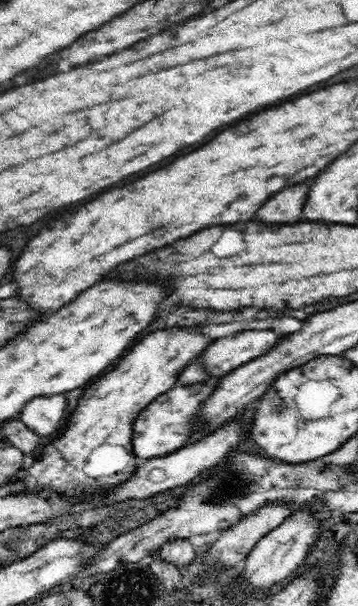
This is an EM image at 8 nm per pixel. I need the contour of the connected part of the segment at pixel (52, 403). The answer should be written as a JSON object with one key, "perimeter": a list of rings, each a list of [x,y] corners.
{"perimeter":[[[34,397],[22,409],[22,421],[38,435],[54,435],[60,429],[66,411],[66,397]]]}

